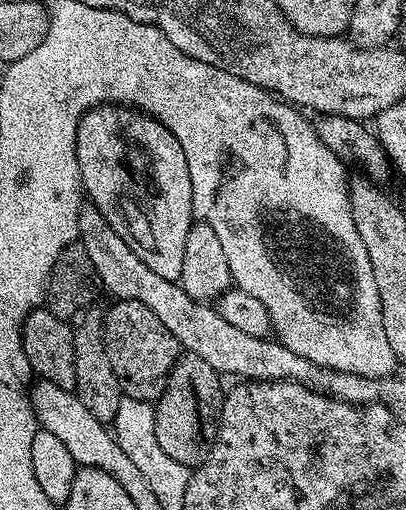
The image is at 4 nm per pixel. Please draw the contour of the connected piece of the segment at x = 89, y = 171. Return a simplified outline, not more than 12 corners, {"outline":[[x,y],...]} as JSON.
{"outline":[[95,105],[76,132],[87,200],[179,282],[190,167],[162,122]]}

